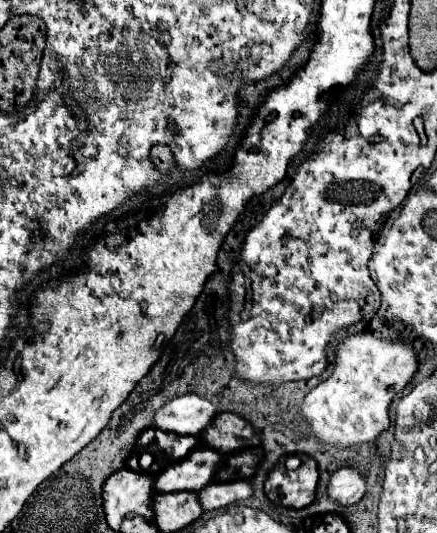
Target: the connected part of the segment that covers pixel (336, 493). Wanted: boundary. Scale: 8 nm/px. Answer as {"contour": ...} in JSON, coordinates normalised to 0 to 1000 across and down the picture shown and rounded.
{"contour":[[[778,878],[751,901],[751,931],[778,949],[815,946],[833,923],[838,904],[810,878]]]}

